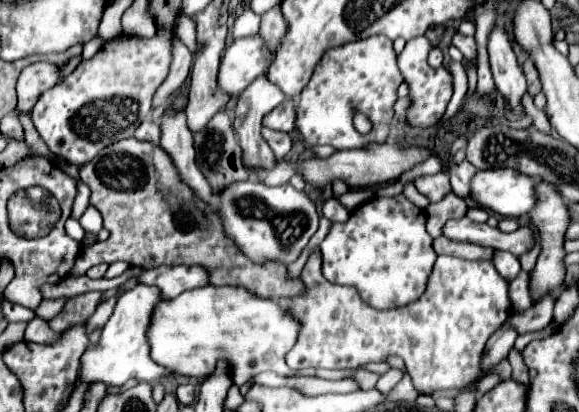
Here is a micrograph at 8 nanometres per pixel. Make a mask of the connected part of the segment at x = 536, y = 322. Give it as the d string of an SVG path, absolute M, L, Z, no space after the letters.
M547 292L545 296L541 296L537 300L537 304L533 308L529 308L523 314L511 314L509 322L521 332L535 332L535 330L543 330L545 326L551 324L553 320L553 308L555 308L555 300L557 300L557 292Z

